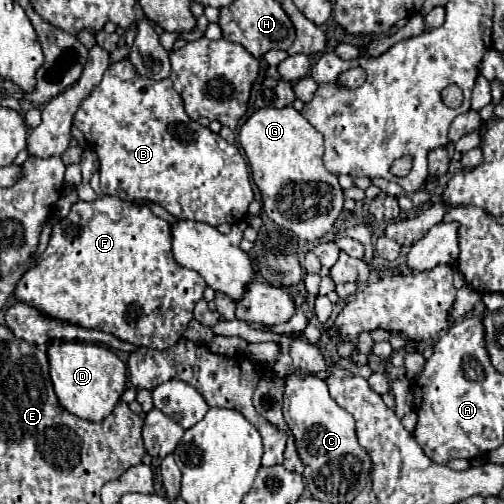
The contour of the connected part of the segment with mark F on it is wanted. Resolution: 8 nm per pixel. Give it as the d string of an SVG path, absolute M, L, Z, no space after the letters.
M102 196L94 202L78 200L70 208L70 214L52 226L48 248L18 280L14 298L48 318L108 332L134 346L166 350L174 346L188 328L194 304L202 300L204 288L206 282L198 272L176 264L168 222L154 216L148 206L138 206L116 196Z

